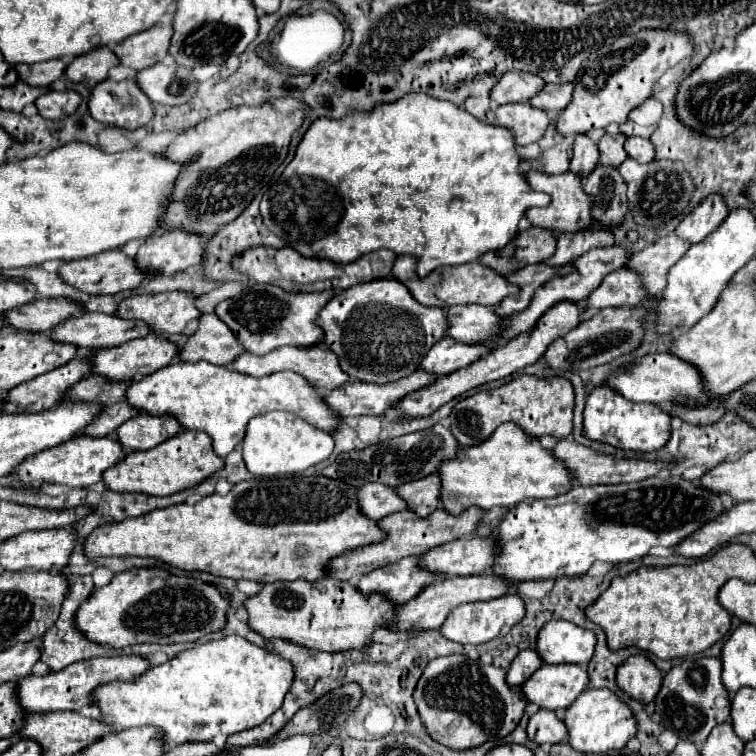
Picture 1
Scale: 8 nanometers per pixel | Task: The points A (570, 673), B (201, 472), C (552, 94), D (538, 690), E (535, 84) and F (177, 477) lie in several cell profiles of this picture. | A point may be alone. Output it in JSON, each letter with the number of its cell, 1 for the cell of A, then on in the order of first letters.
{"A":1,"B":2,"C":3,"D":1,"E":4,"F":2}

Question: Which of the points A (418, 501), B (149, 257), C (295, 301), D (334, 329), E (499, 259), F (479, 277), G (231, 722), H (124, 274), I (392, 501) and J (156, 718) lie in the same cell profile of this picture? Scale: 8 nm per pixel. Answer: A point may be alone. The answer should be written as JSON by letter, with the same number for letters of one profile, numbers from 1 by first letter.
{"A":1,"B":2,"C":3,"D":4,"E":5,"F":6,"G":7,"H":8,"I":9,"J":7}

